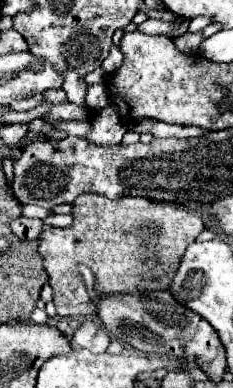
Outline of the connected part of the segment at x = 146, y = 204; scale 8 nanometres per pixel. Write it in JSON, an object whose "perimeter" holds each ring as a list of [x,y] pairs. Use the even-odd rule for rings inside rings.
{"perimeter":[[[81,194],[73,202],[73,224],[69,228],[47,228],[41,232],[39,254],[43,258],[43,266],[49,274],[49,284],[53,288],[53,302],[59,316],[93,316],[95,306],[91,294],[83,286],[83,278],[77,270],[77,264],[87,264],[97,280],[97,292],[103,294],[141,294],[147,290],[165,290],[181,262],[185,248],[205,230],[203,220],[195,212],[187,212],[181,208],[173,208],[171,204],[151,202],[147,198],[125,196],[119,200],[109,200],[97,194]]]}

